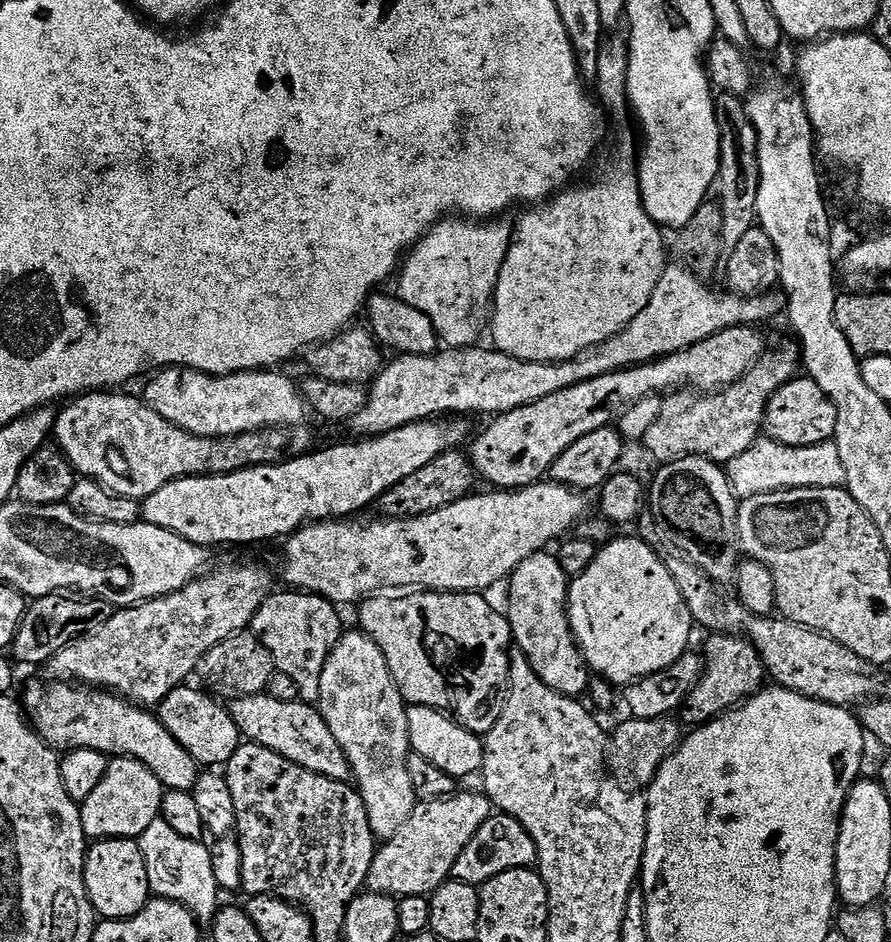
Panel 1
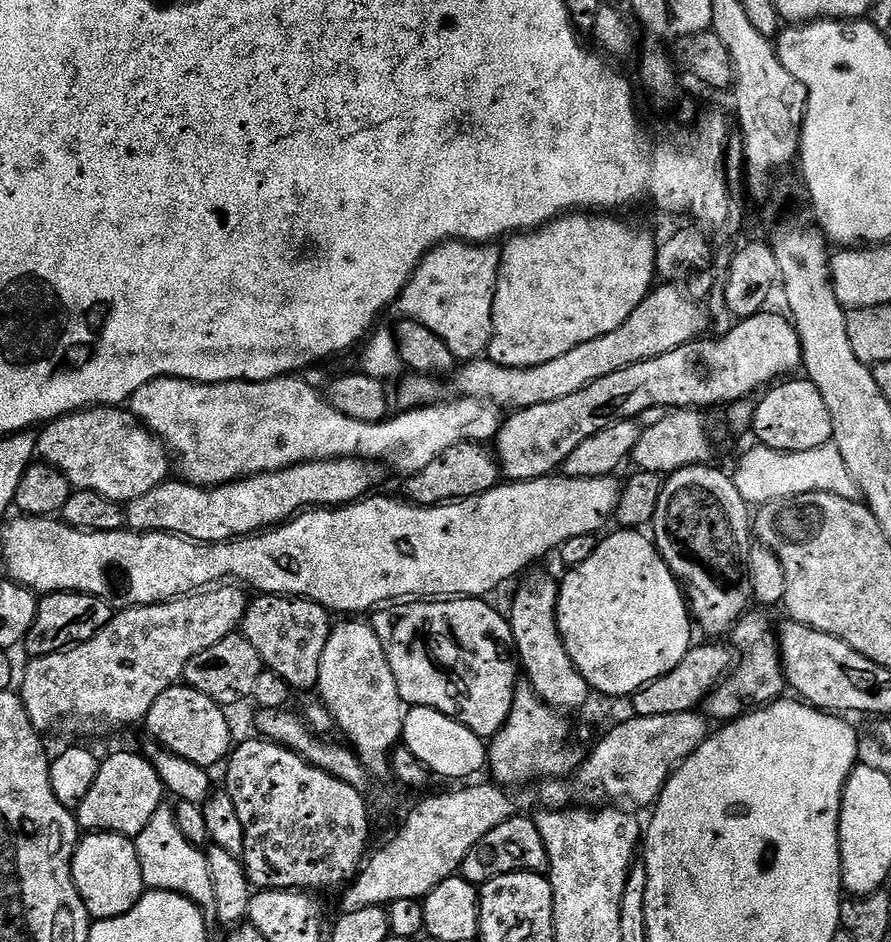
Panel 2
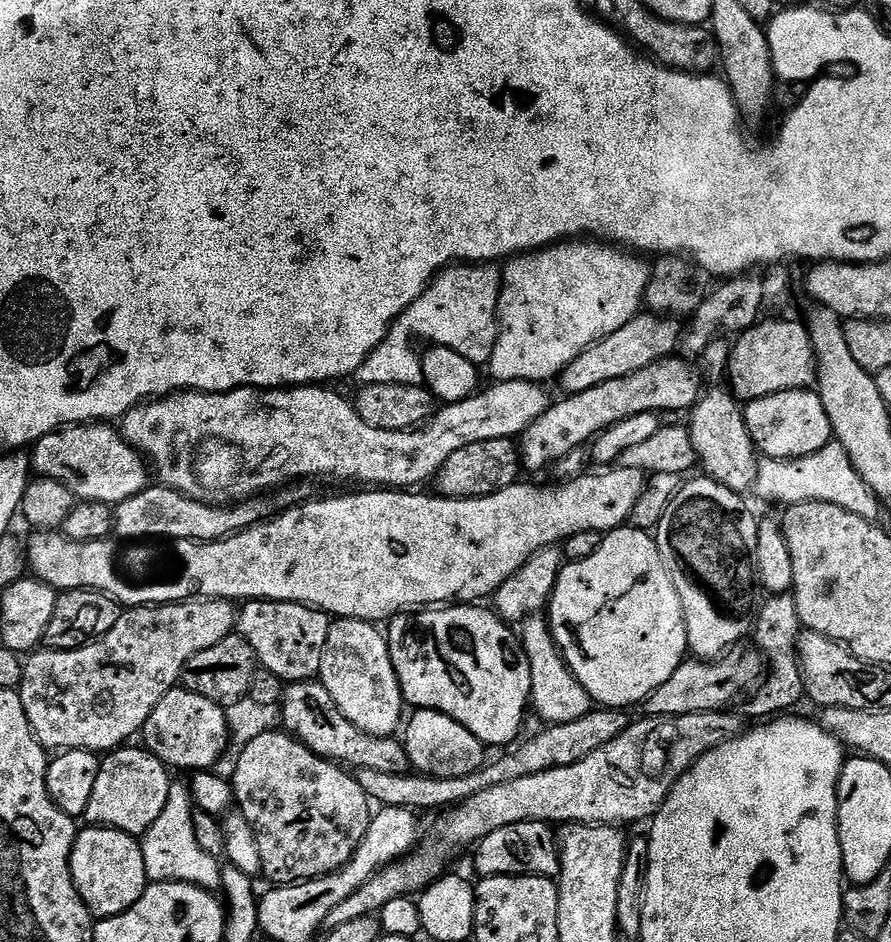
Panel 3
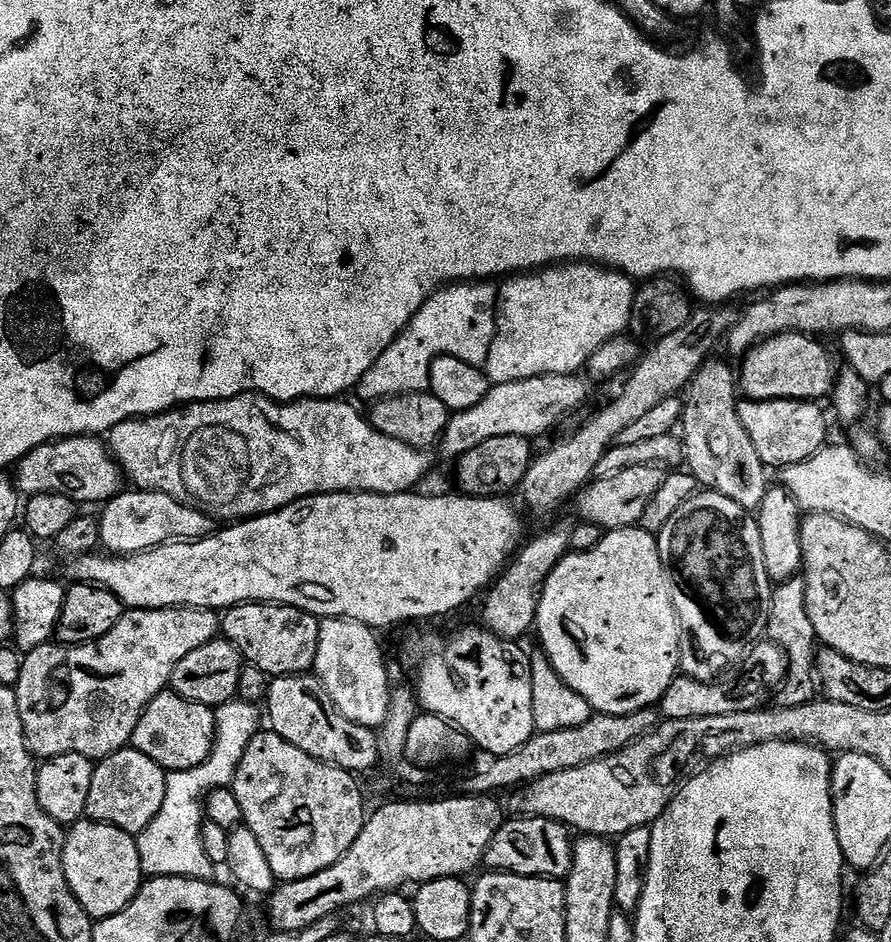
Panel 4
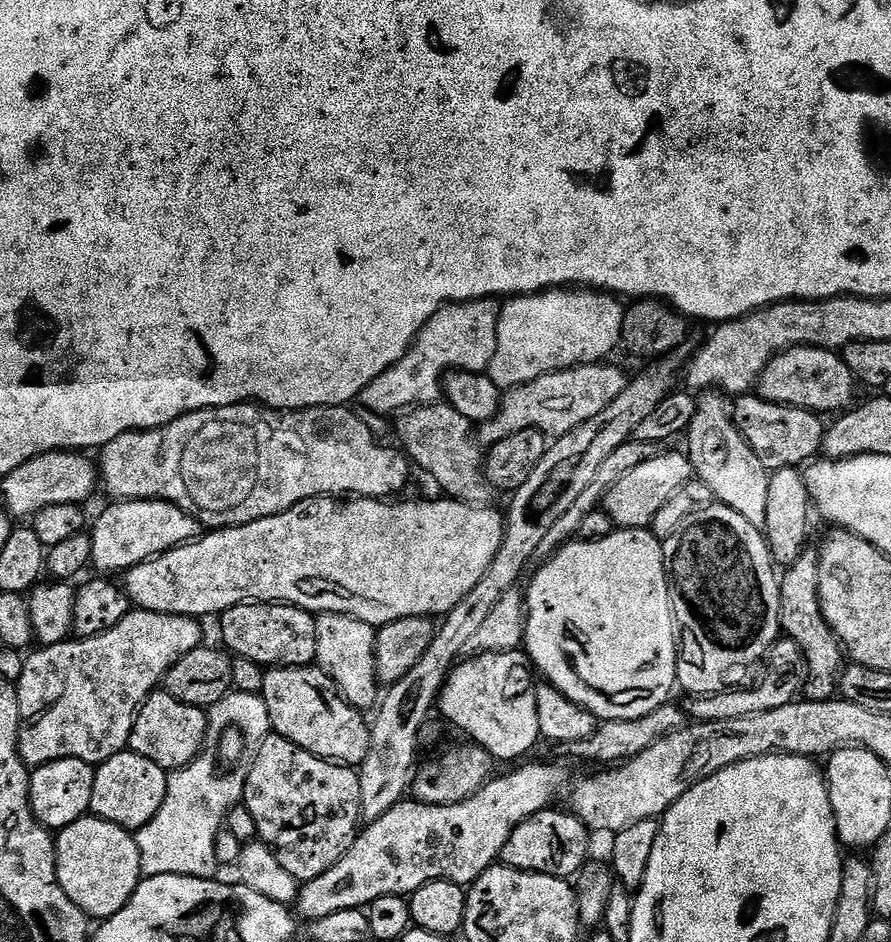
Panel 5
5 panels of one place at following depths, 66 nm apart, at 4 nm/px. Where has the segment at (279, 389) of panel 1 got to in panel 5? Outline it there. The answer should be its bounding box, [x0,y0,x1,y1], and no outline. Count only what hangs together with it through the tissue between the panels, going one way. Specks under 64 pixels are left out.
[98,362,626,530]

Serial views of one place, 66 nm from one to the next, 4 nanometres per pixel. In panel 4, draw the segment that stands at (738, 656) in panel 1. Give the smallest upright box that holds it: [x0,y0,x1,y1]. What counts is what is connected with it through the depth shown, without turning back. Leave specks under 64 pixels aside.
[766,579,818,708]

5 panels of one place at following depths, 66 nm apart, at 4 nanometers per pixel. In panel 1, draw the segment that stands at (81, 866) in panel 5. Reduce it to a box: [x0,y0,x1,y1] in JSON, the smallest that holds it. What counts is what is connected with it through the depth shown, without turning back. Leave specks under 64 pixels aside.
[84,840,150,920]

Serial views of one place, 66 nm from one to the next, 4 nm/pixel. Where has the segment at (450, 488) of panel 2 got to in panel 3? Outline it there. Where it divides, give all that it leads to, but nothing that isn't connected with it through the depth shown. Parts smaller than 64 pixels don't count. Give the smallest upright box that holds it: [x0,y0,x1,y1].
[435,438,522,500]

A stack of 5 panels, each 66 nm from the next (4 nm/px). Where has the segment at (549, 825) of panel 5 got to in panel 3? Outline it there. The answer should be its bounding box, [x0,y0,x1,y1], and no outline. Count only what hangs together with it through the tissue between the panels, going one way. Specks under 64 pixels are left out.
[475,820,560,877]

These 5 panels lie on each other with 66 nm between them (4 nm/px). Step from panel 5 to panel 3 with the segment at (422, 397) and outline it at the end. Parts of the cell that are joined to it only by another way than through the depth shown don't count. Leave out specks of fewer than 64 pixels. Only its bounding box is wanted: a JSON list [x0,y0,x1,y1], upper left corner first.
[356,263,502,385]

